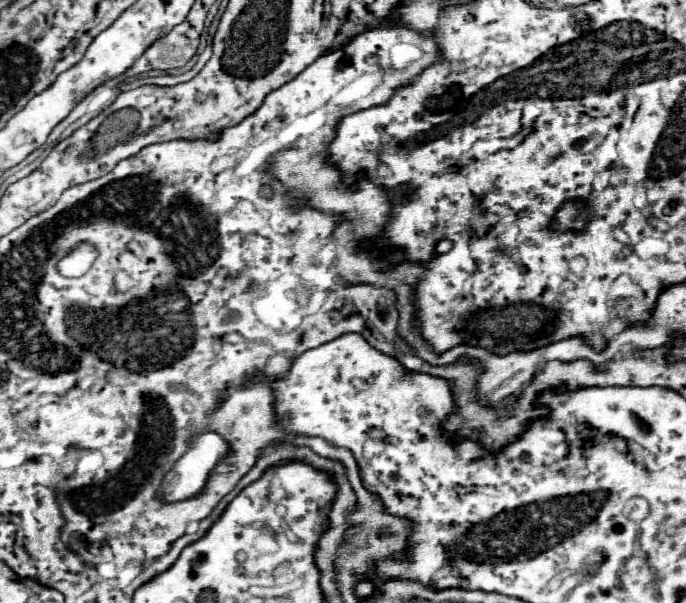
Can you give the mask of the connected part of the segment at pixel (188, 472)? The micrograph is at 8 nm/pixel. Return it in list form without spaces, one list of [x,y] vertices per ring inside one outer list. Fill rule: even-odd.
[[[208,431],[192,441],[190,451],[164,477],[160,495],[166,501],[180,501],[194,497],[206,483],[212,467],[228,453],[228,445],[220,435]]]

